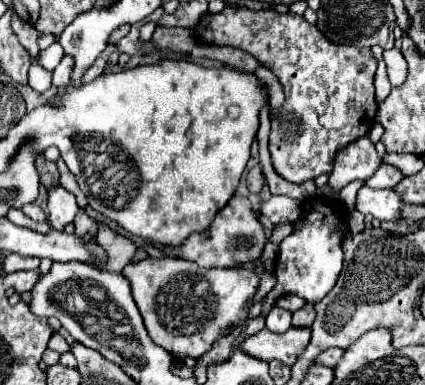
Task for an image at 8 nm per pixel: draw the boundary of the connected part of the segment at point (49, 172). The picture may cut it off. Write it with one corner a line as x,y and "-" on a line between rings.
43,154
39,156
39,180
41,184
49,190
49,186
57,186
59,184
59,170
57,170
57,164
47,160

